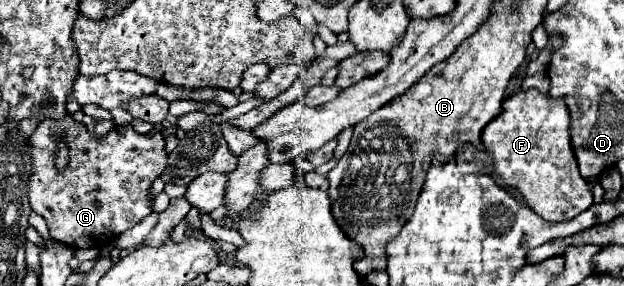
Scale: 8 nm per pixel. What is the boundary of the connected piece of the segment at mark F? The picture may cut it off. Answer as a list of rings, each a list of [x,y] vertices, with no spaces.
[[[537,88],[509,96],[503,102],[503,112],[481,132],[487,158],[477,166],[463,168],[463,172],[477,172],[483,164],[493,166],[497,176],[515,186],[545,222],[565,222],[587,210],[591,206],[591,188],[581,178],[571,148],[571,112],[565,98],[553,98]]]

